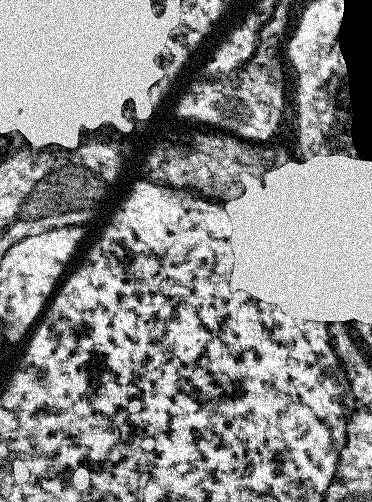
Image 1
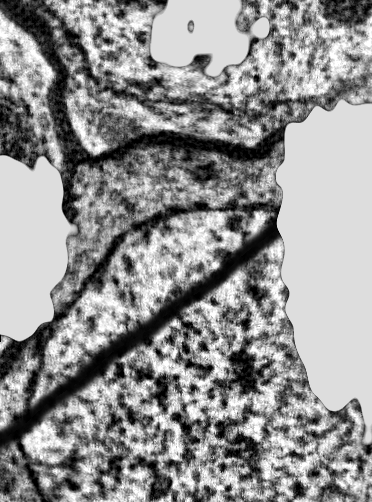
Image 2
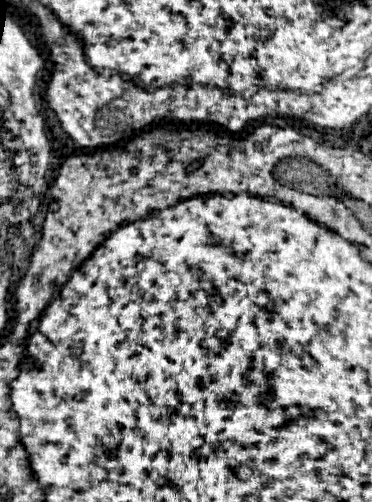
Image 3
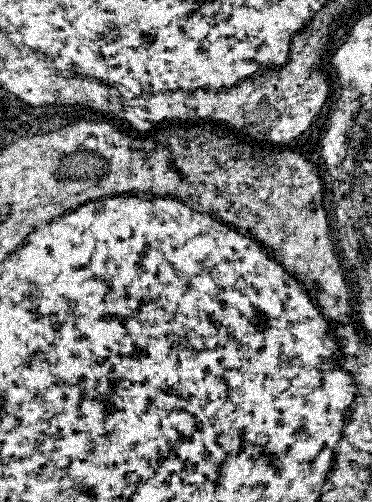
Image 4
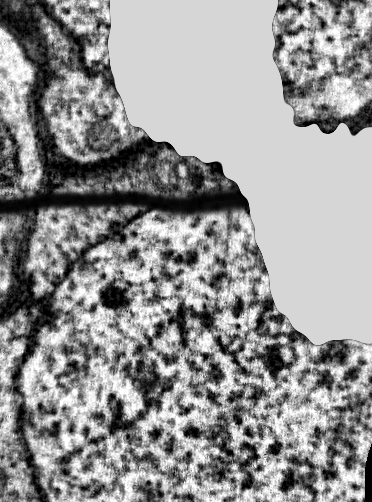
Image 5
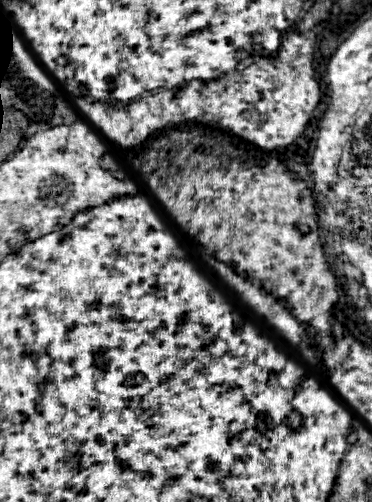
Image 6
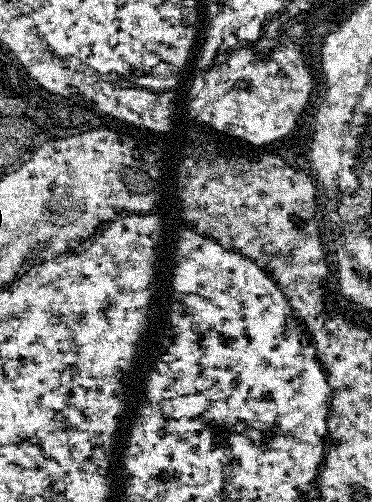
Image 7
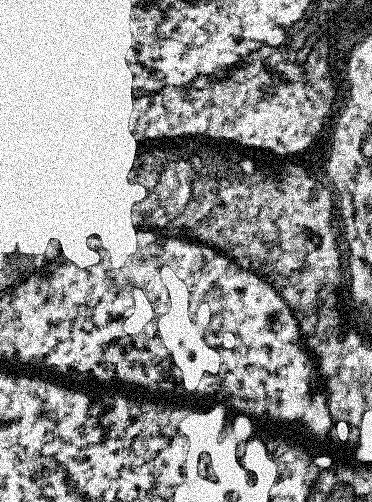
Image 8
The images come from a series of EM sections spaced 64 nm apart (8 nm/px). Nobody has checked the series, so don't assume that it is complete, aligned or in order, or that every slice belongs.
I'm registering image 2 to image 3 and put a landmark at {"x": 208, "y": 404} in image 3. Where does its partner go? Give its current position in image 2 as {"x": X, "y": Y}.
{"x": 206, "y": 391}

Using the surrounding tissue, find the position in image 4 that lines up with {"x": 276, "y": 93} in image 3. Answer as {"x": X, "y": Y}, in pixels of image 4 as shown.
{"x": 99, "y": 87}

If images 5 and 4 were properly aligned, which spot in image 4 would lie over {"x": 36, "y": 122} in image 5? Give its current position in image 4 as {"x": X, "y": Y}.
{"x": 334, "y": 103}

